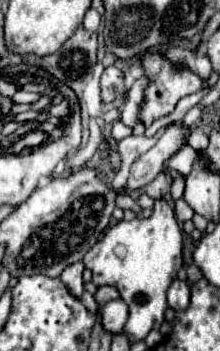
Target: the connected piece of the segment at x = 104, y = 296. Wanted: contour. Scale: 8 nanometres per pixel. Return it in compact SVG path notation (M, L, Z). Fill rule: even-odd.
M102 286L102 288L98 288L98 292L96 292L98 306L102 306L104 302L114 300L114 298L118 298L118 296L120 296L120 294L118 294L118 290L116 290L116 288L112 288L112 286Z

